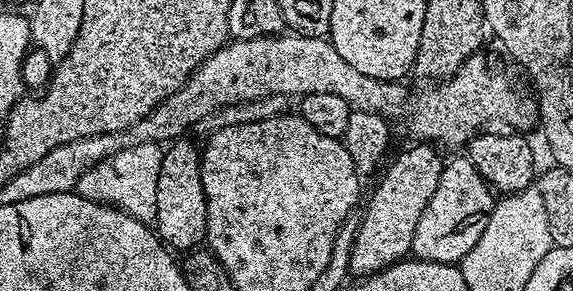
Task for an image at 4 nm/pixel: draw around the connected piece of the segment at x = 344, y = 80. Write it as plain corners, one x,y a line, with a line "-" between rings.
283,33
278,37
264,37
262,39
236,39
224,43
217,53
213,53
199,68
187,79
187,84
177,93
169,96
164,103
157,104
146,117
136,123
133,131
140,140
166,144
168,141
178,140
187,130
191,123
199,123
206,115
211,115
215,107
222,103
240,103
246,105
256,97
262,97
268,93
284,97
302,97
309,93
337,93
337,97
345,97
345,101
356,111
368,111
382,115
388,121
404,119
407,122
407,131
412,135
412,140
423,145
434,145
436,148
459,147
466,148
473,136
480,134
490,123
503,122
507,129
523,129
527,118
532,118
533,103
523,95
518,95
511,88
511,83
503,75
491,71
487,59
483,53
468,56
460,67
442,81
432,82
432,87
423,87
412,95
407,95
406,82
392,81
389,79
374,79
365,77
365,73
353,69
349,61
341,61
341,53
333,49
333,45
323,37
313,35
297,35

